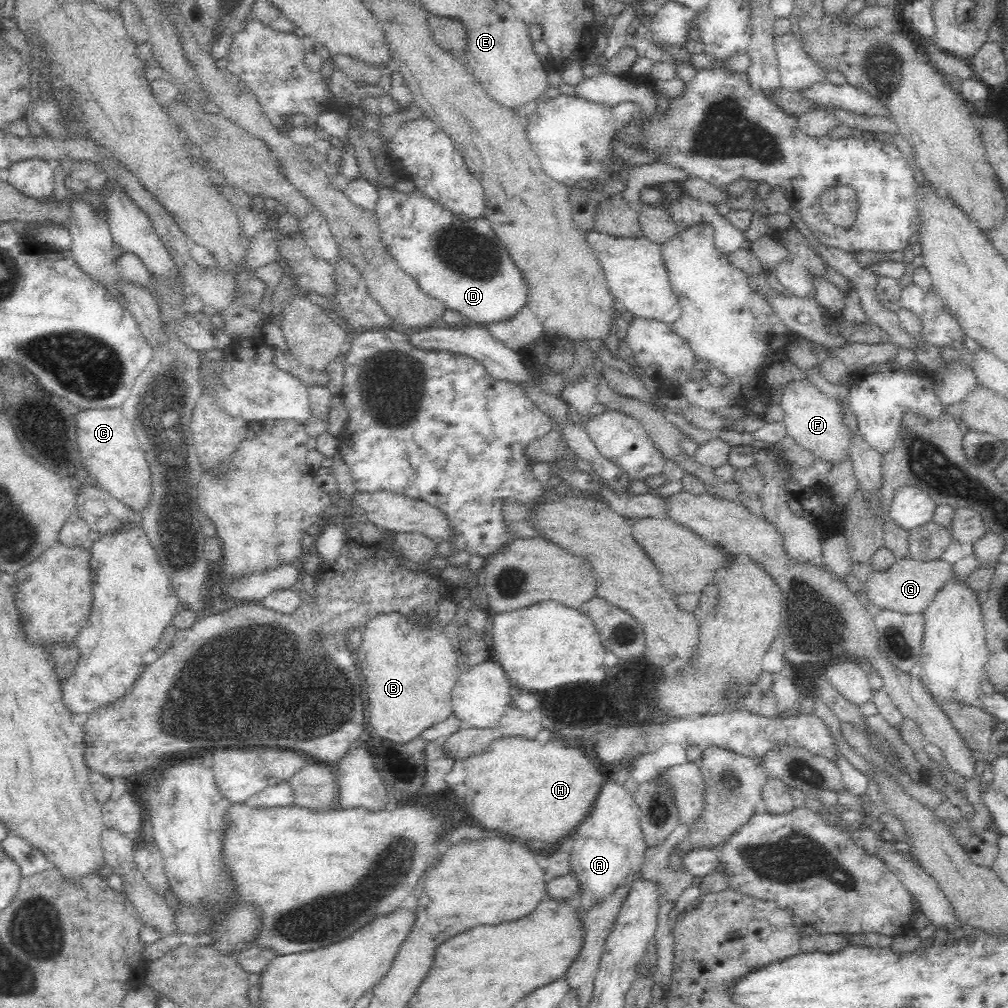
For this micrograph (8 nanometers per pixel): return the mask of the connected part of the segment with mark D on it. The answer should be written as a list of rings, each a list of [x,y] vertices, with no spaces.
[[[393,186],[377,187],[379,199],[374,211],[383,230],[383,240],[394,250],[394,257],[402,265],[402,269],[416,279],[424,293],[438,297],[446,303],[448,309],[459,312],[466,320],[480,322],[484,326],[514,321],[521,316],[523,308],[528,306],[530,300],[530,285],[496,236],[490,221],[483,216],[474,220],[452,216],[415,189],[403,191],[396,190]]]

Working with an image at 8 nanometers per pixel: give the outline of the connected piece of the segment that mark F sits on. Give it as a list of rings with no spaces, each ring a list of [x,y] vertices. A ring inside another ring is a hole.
[[[790,380],[782,385],[779,392],[779,404],[782,408],[782,424],[787,436],[807,450],[814,450],[817,458],[828,458],[838,463],[848,456],[848,433],[840,421],[834,402],[831,402],[823,393],[808,380]]]

